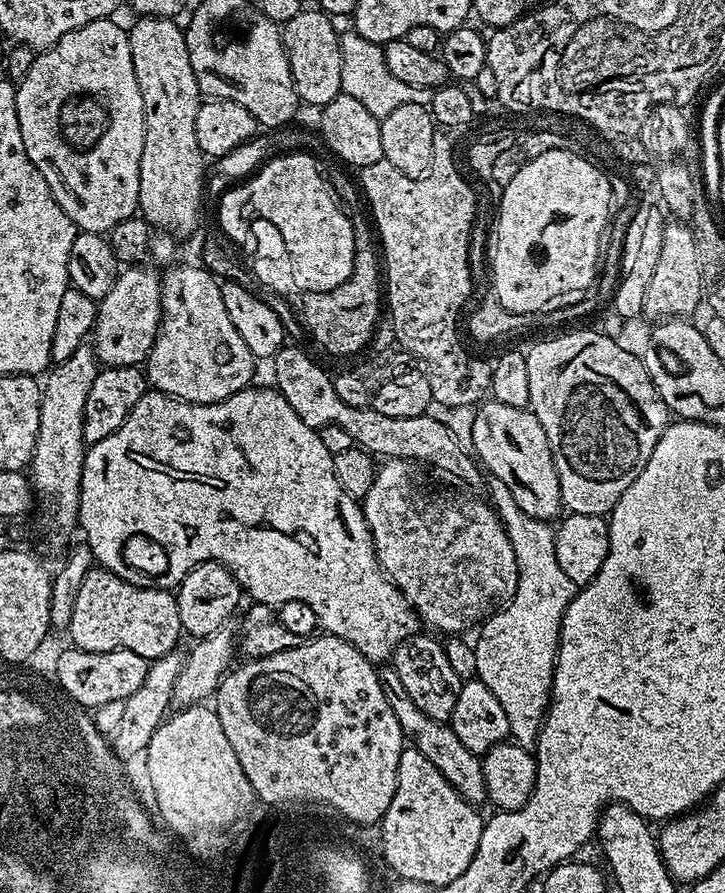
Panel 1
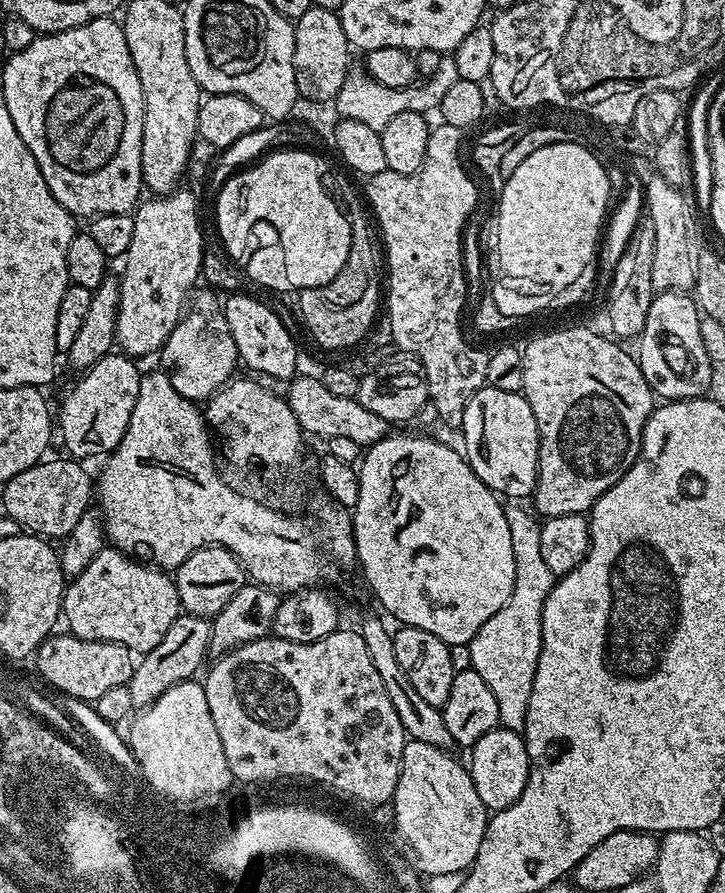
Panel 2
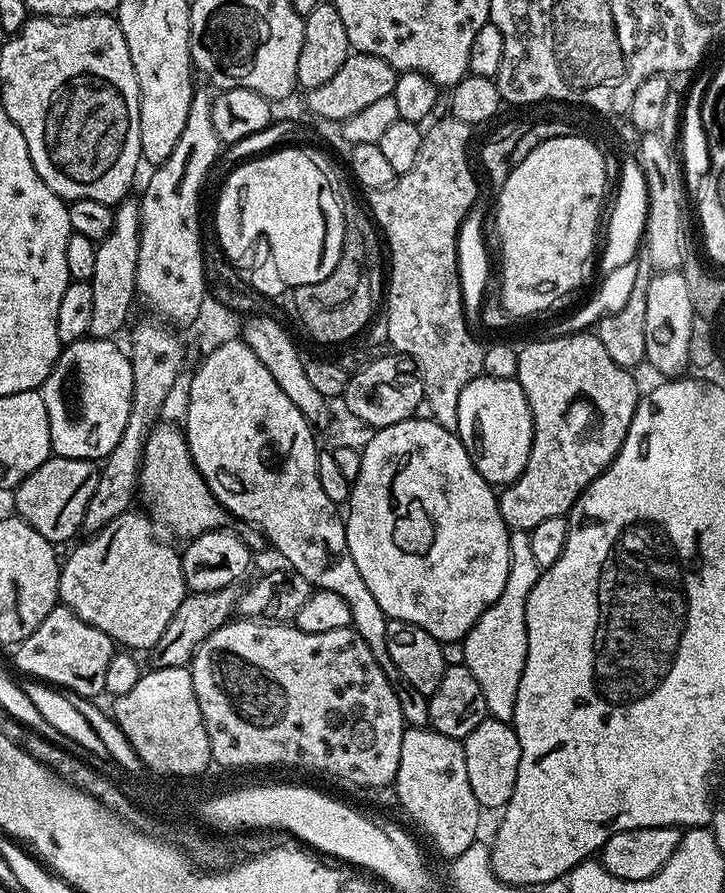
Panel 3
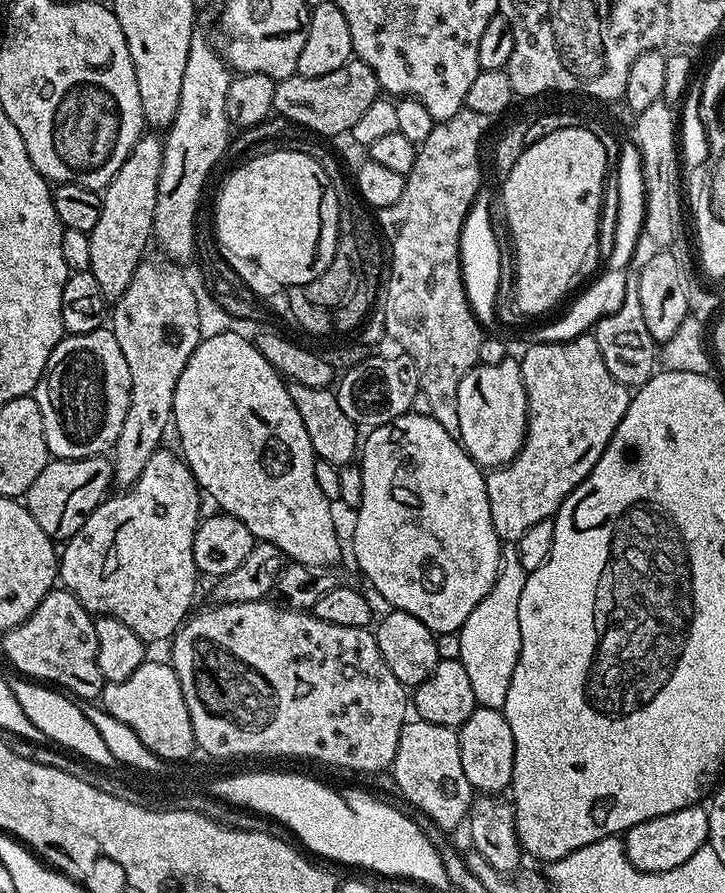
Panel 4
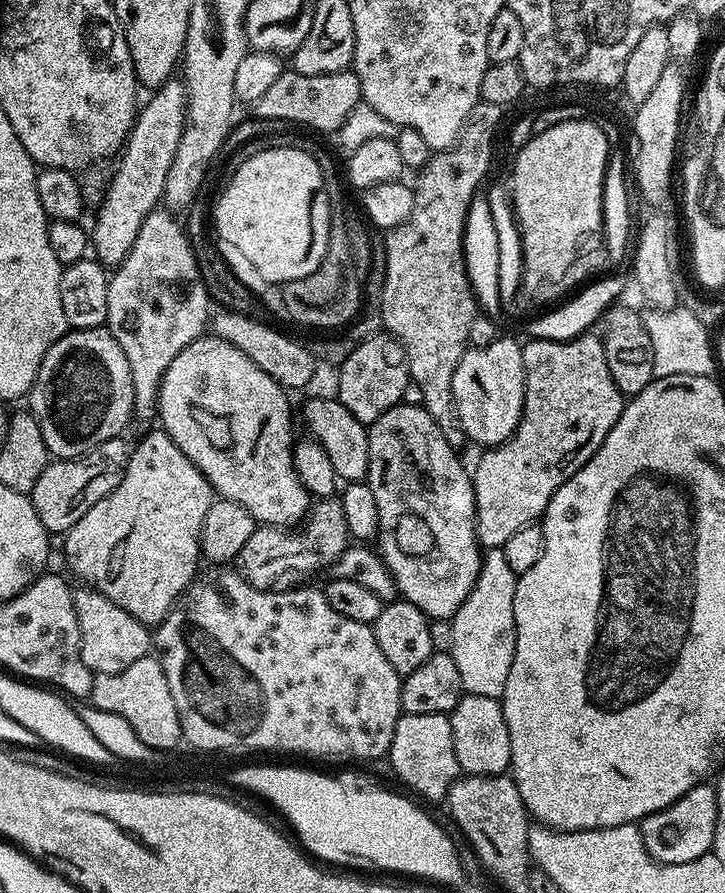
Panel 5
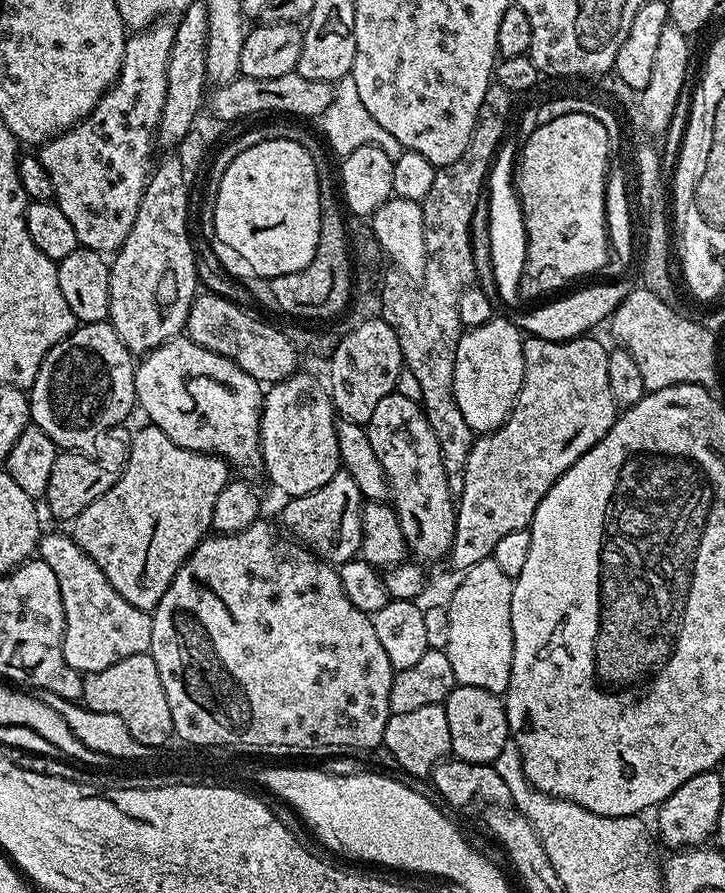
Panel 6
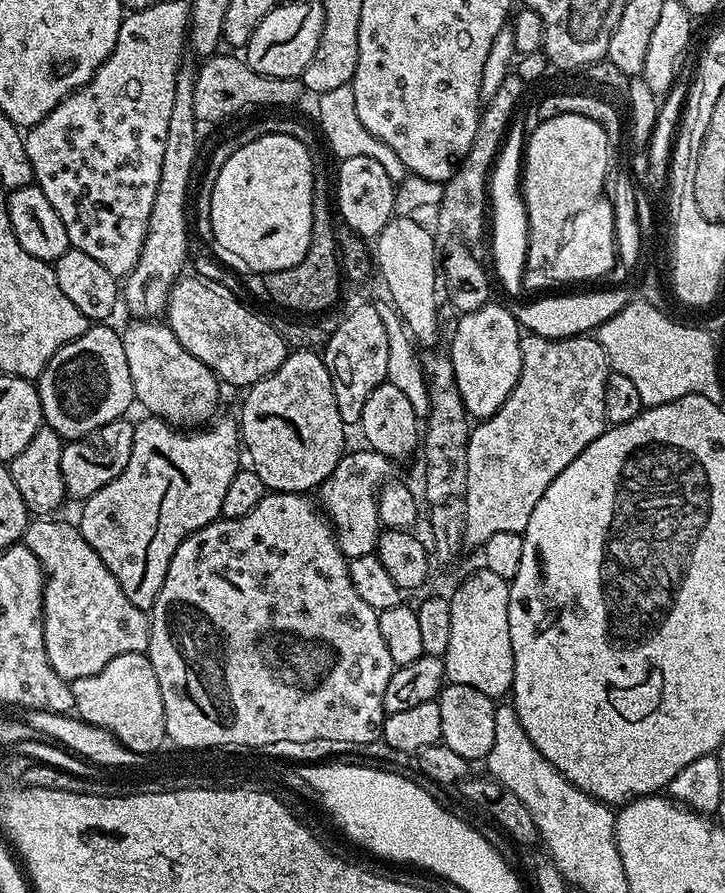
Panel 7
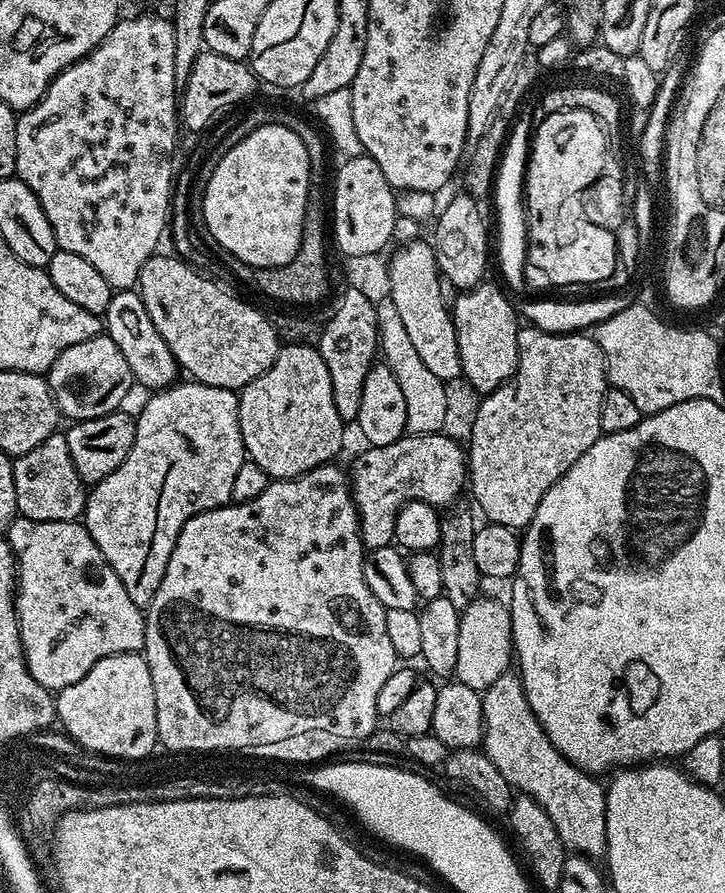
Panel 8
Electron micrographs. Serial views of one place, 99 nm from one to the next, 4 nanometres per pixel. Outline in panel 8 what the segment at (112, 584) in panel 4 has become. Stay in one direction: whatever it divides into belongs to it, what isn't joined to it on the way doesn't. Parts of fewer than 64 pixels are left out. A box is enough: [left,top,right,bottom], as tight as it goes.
[82,382,246,610]

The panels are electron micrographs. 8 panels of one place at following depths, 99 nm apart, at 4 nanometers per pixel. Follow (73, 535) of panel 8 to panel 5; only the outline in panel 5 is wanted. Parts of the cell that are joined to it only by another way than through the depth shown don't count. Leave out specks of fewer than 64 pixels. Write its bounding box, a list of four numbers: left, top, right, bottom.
[73,586,154,676]

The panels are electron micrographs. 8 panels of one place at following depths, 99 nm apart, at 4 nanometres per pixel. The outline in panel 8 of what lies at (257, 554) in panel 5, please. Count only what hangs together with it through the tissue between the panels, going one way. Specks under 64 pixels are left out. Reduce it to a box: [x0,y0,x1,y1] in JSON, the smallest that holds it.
[350,434,468,549]

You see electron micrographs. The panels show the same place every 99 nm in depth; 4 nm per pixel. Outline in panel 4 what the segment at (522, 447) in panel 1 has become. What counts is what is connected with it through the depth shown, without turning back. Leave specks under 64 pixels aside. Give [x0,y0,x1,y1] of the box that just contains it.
[458,362,528,470]

